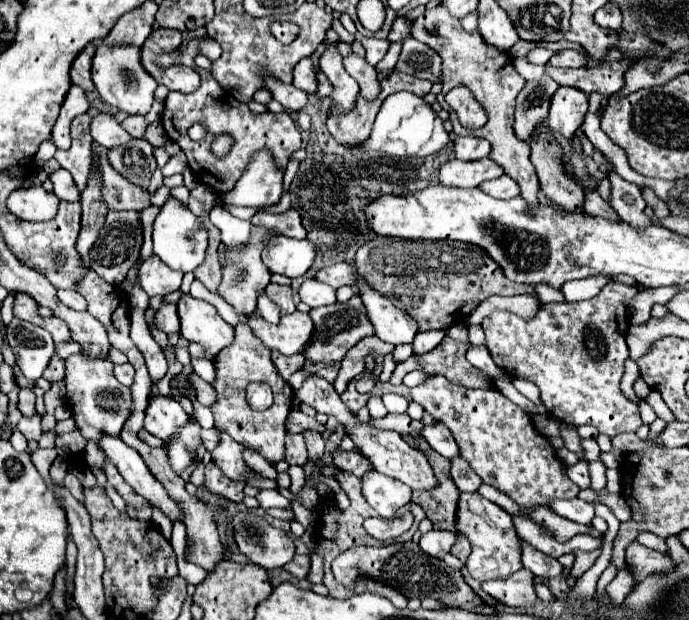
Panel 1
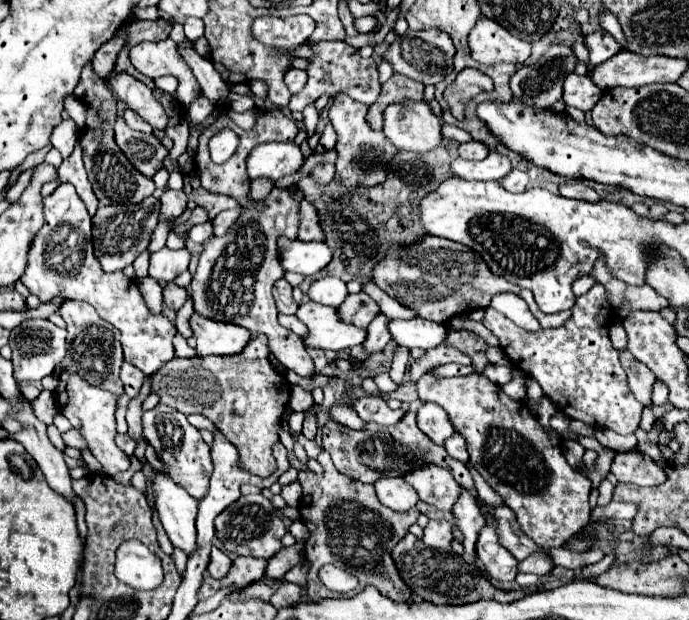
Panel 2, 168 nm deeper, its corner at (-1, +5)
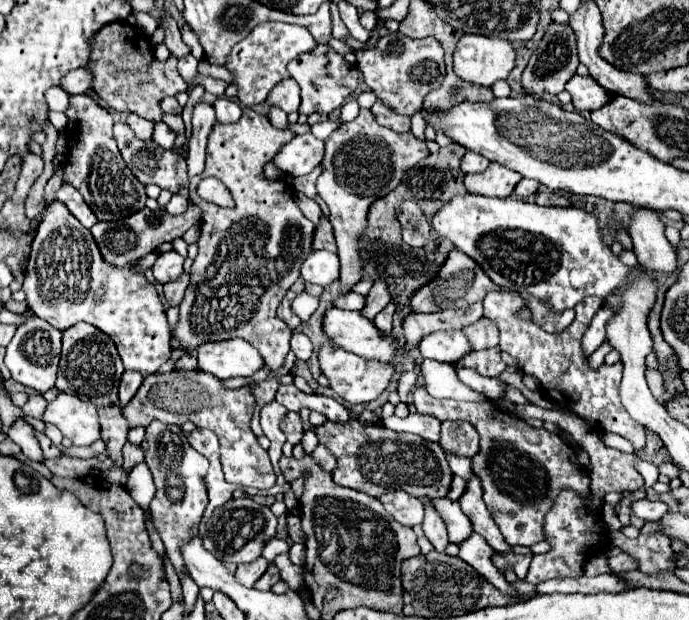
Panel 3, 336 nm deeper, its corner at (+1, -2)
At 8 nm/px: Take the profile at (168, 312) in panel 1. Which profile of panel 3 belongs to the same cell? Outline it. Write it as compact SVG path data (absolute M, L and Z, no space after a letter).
M182 274L178 280L164 284L164 298L168 302L168 306L180 306L182 298L184 298L184 290L188 286L188 274Z

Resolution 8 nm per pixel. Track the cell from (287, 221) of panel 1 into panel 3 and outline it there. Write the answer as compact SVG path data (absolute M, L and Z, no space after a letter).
M326 216L320 218L320 224L314 230L314 242L312 242L314 250L328 250L328 252L336 252L336 242L334 242L334 230L328 222Z

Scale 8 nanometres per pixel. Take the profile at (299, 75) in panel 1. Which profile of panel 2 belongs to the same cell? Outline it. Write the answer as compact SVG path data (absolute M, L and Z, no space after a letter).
M290 69L290 73L284 75L284 83L290 89L290 93L296 95L306 85L306 71L304 69Z

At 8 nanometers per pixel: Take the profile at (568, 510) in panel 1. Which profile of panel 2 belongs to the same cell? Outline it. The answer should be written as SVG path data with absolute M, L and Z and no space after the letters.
M612 501L606 507L594 507L592 517L596 521L600 521L602 517L610 517L612 521L620 521L620 519L632 519L636 515L636 511L638 511L636 503L616 503L616 501Z

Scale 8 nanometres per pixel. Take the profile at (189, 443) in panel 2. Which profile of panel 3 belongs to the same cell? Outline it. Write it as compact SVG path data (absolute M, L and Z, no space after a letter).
M158 420L146 428L146 438L142 446L146 450L146 464L156 484L156 496L150 502L154 526L160 532L160 538L168 550L168 556L176 572L182 572L186 570L186 566L180 556L180 544L184 540L190 540L194 534L198 534L196 526L200 524L200 518L208 504L206 486L204 486L204 476L208 472L208 460L200 456L188 444L188 438L184 436L180 426L160 424Z

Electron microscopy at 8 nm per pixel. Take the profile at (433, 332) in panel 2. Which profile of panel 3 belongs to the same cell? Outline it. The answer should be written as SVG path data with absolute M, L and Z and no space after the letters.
M458 330L432 332L420 340L418 350L424 358L432 358L438 362L450 362L452 364L470 352L470 342Z

